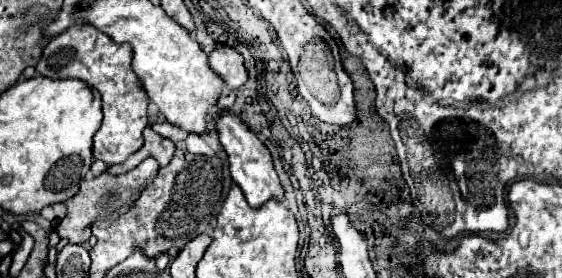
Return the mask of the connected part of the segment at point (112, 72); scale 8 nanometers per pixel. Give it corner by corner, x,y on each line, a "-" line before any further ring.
78,23
56,35
44,47
36,71
50,79
80,79
100,91
104,121
94,135
94,159
108,165
122,163
142,147
142,131
148,125
148,97
140,87
140,79
136,79
136,73
132,71
132,47
128,47
128,43
118,45
96,27

